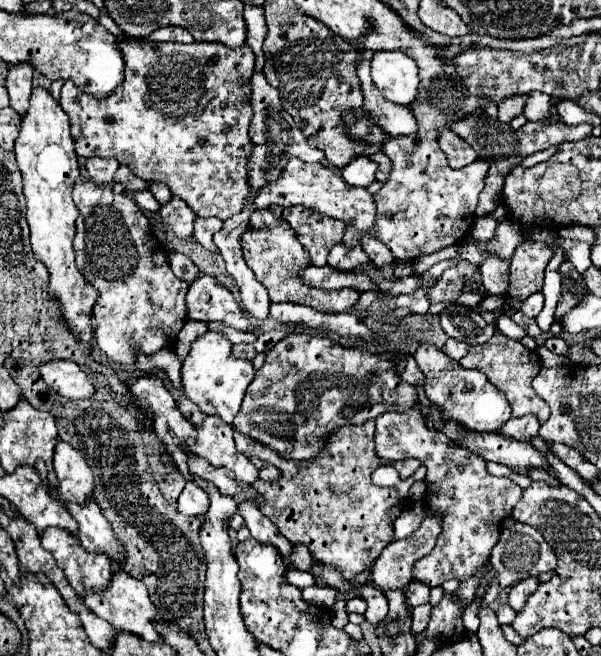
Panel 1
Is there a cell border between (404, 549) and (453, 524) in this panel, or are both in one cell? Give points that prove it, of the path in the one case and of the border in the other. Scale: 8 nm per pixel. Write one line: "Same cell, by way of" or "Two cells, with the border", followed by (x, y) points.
Two cells, with the border (413, 580), (413, 566), (432, 551), (441, 533), (442, 518), (439, 515), (434, 515), (429, 510), (429, 505), (426, 501)

